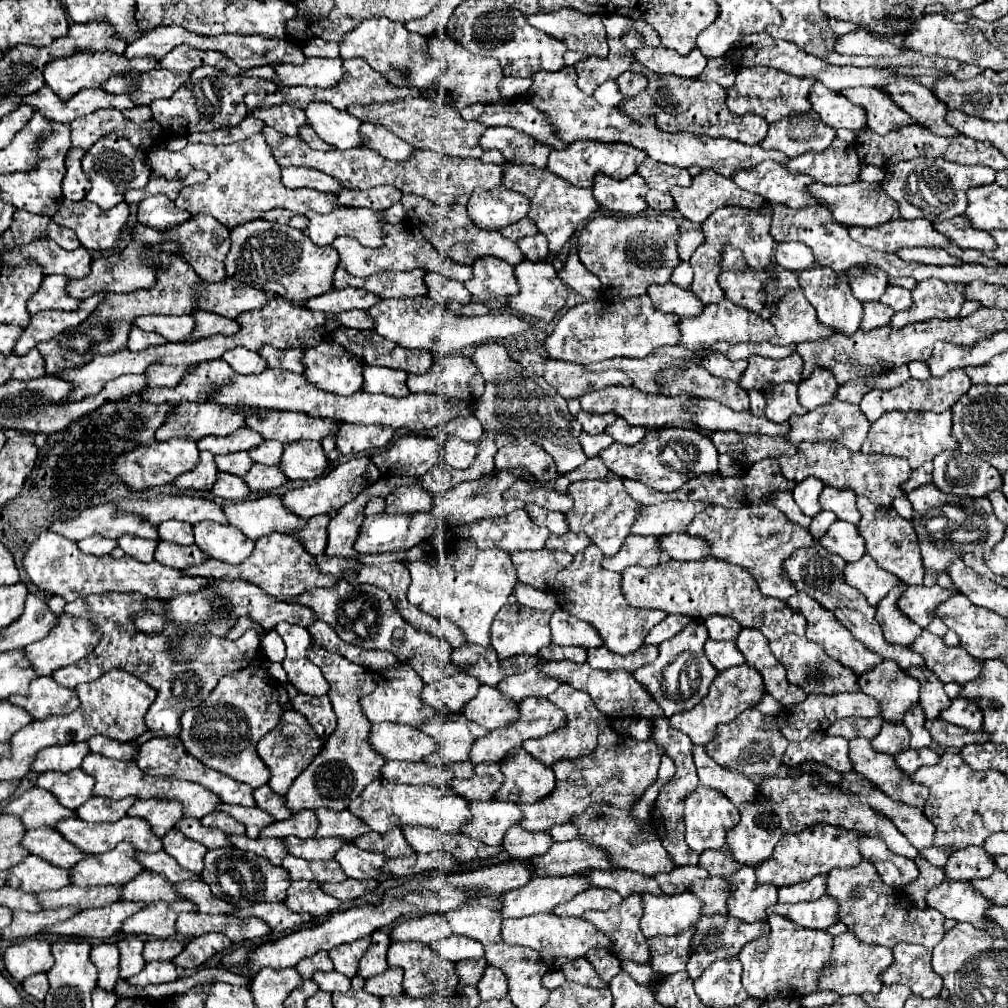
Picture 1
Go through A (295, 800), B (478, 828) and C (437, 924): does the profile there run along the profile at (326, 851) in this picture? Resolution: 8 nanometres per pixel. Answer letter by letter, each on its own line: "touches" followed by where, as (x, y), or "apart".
A: apart
B: apart
C: apart

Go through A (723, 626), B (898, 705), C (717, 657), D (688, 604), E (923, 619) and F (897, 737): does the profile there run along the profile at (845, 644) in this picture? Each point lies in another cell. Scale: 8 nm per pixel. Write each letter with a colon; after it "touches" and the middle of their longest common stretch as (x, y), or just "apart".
A: apart
B: touches (871, 669)
C: apart
D: touches (800, 613)
E: apart
F: apart

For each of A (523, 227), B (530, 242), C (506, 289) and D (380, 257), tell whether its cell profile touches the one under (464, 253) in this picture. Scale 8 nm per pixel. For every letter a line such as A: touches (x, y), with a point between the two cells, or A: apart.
A: touches (505, 237)
B: touches (521, 250)
C: touches (493, 256)
D: touches (425, 237)

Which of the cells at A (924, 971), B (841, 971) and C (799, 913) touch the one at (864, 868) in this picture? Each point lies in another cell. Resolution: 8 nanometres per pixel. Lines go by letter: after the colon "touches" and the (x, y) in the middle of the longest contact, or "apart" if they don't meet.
A: touches (913, 943)
B: touches (868, 942)
C: touches (835, 902)

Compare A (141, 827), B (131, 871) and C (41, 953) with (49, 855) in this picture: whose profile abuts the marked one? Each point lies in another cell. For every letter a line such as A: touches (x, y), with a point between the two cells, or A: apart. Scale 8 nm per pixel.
A: touches (68, 841)
B: touches (77, 862)
C: apart

